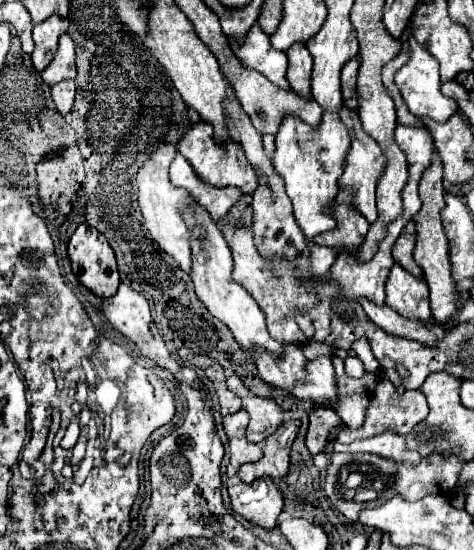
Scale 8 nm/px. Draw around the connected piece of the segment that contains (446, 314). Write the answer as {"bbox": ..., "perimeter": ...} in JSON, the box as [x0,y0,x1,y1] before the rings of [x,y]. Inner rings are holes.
{"bbox":[414,155,458,325],"perimeter":[[[434,155],[434,165],[430,165],[430,169],[426,169],[424,177],[422,177],[422,185],[420,185],[420,199],[422,199],[422,209],[418,211],[418,215],[414,215],[414,223],[416,223],[416,249],[414,249],[414,259],[420,265],[422,273],[424,273],[424,281],[430,289],[430,307],[432,307],[432,317],[436,323],[444,325],[448,323],[456,311],[458,311],[458,289],[456,289],[456,281],[450,275],[450,249],[448,249],[448,239],[442,227],[442,219],[440,219],[440,211],[444,209],[444,185],[442,185],[442,163],[438,161],[438,155]]]}

